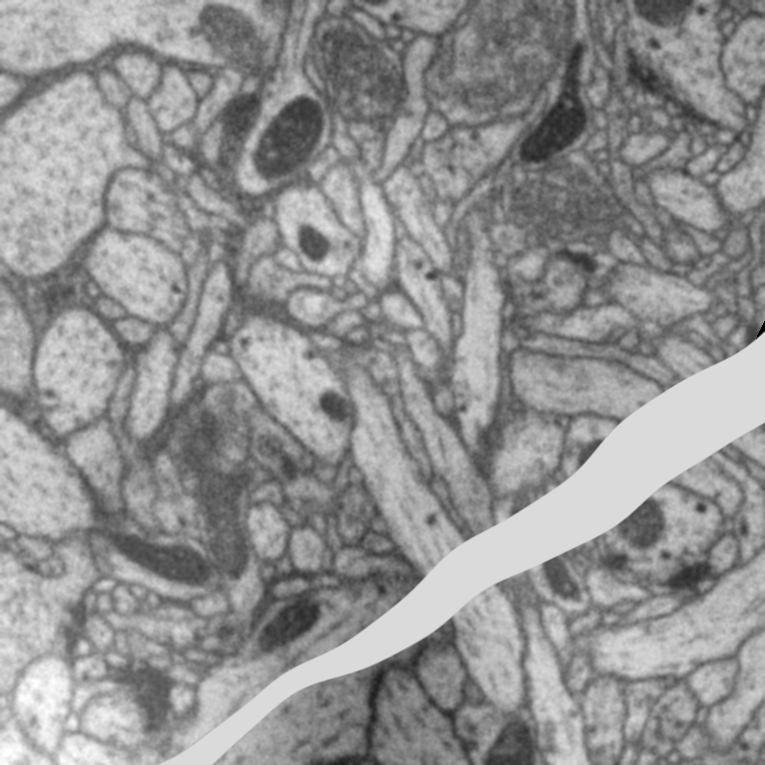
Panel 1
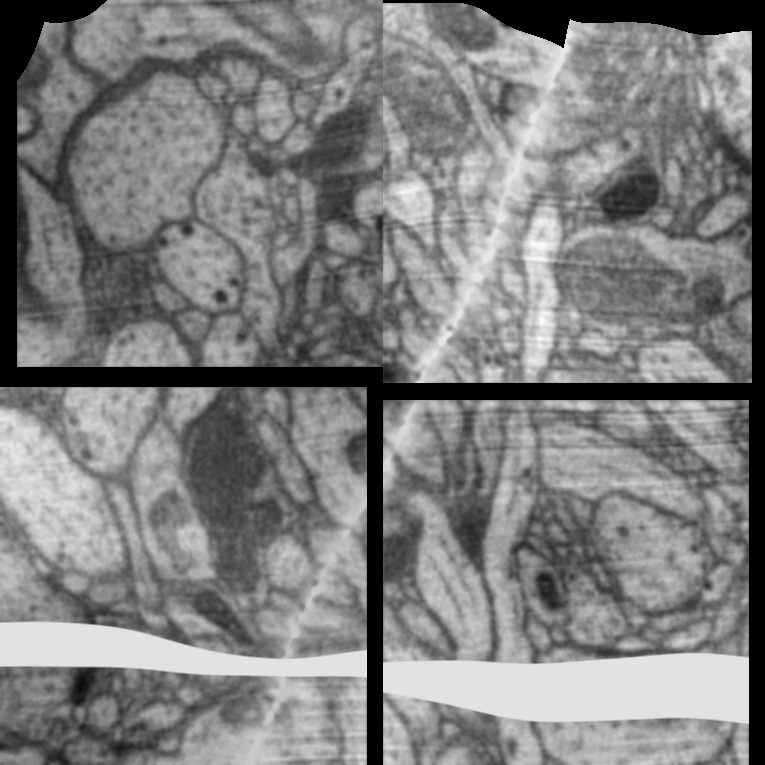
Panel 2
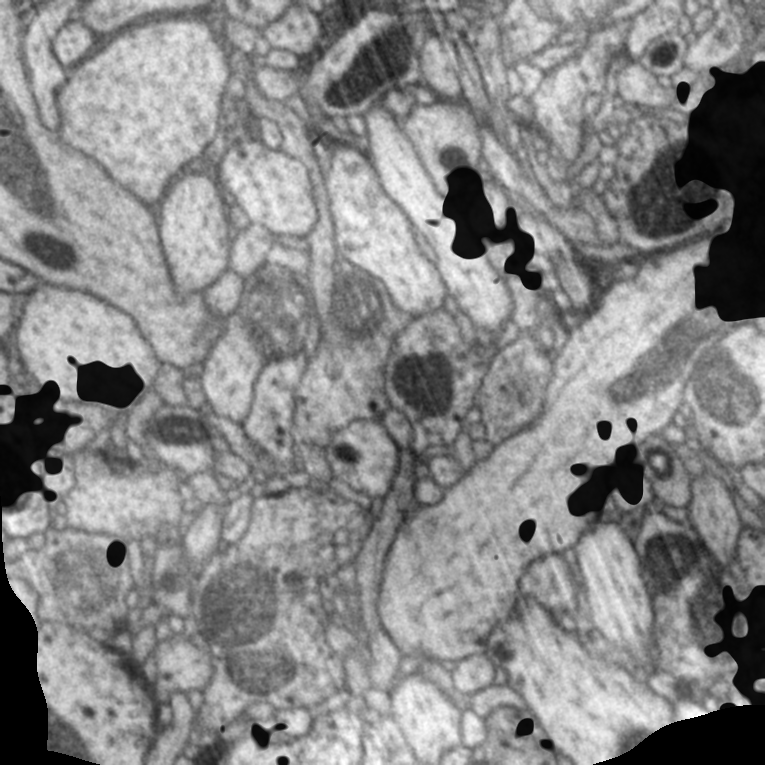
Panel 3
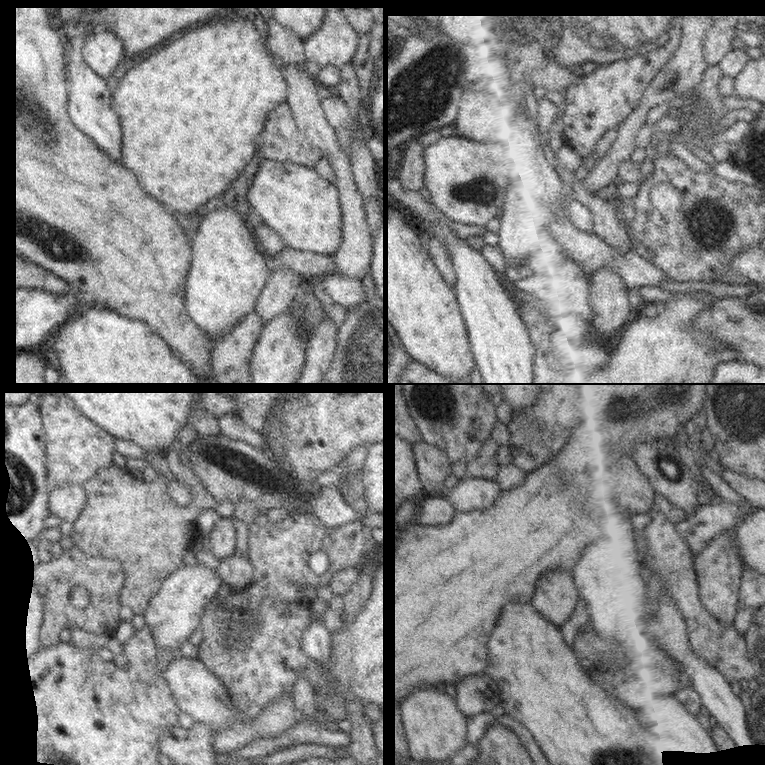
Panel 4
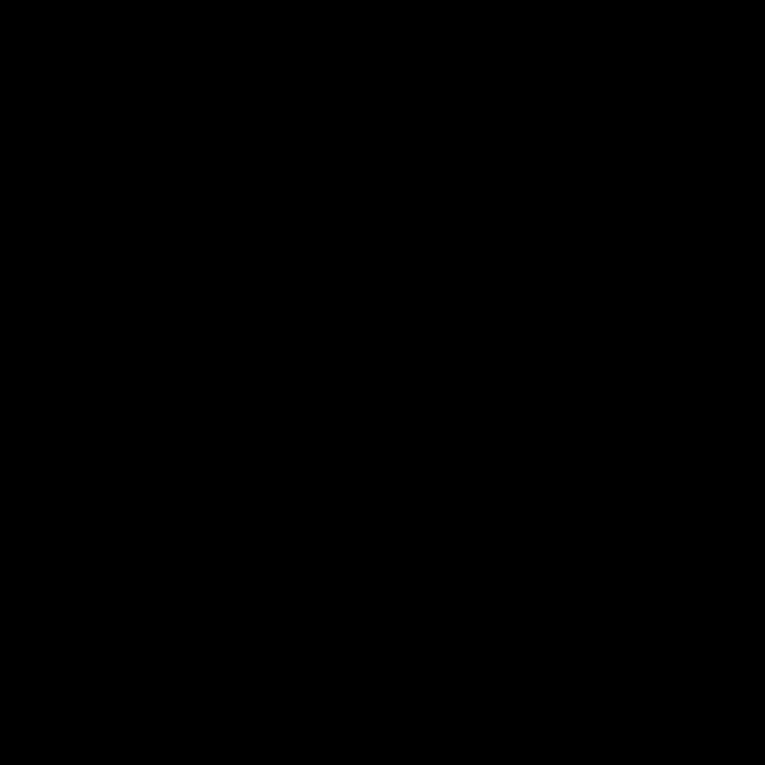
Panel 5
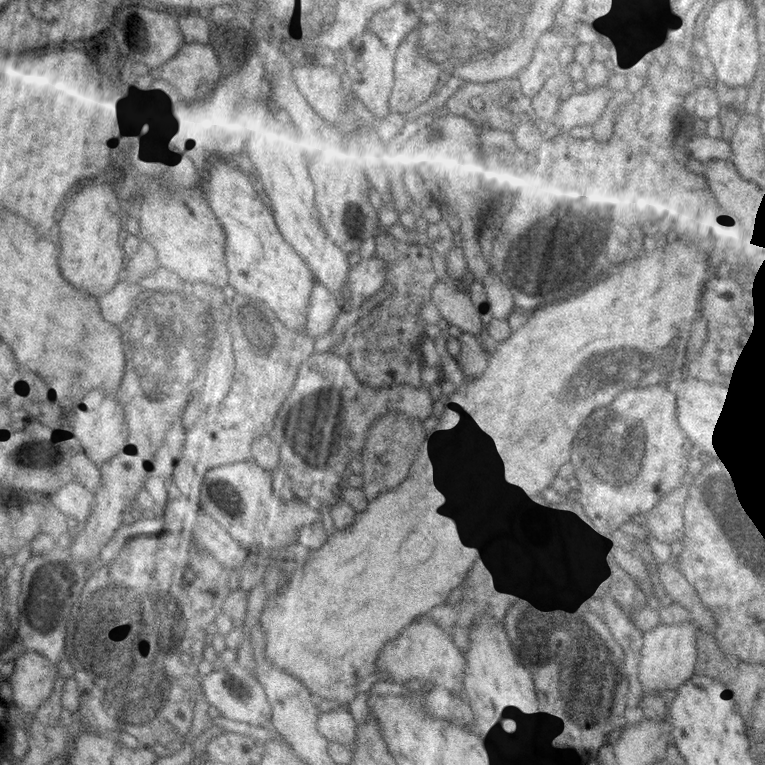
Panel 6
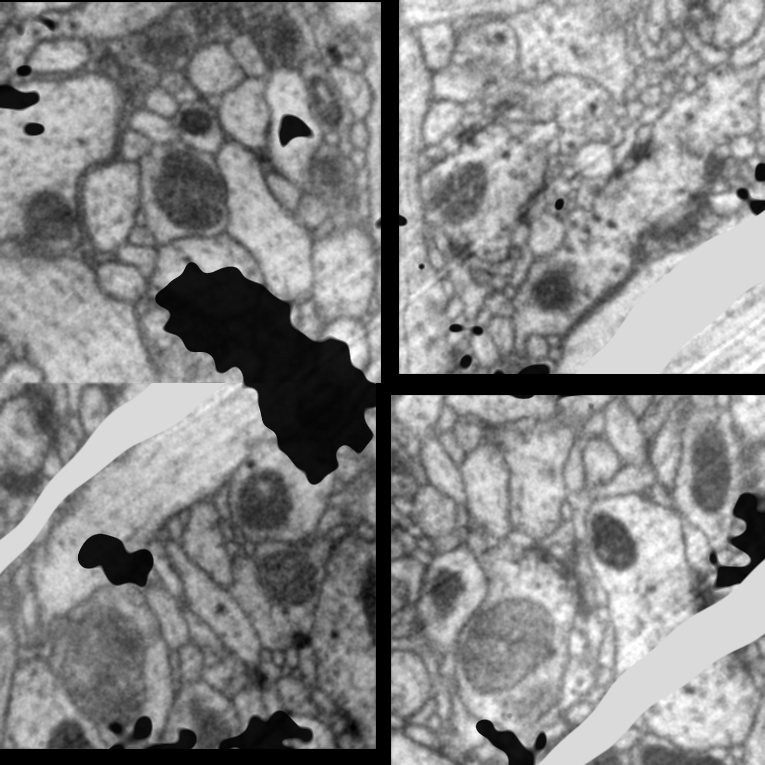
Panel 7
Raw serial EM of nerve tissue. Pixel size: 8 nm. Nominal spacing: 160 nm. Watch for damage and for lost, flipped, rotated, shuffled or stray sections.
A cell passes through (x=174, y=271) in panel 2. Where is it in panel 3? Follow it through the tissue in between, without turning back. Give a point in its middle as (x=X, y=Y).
(x=278, y=190)

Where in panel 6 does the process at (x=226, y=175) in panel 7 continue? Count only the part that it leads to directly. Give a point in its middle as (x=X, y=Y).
(x=260, y=264)

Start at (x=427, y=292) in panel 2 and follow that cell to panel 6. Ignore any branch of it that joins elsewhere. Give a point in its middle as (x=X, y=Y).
(x=321, y=86)

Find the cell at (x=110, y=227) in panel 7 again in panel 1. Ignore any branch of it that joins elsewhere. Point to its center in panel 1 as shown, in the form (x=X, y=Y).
(x=79, y=363)

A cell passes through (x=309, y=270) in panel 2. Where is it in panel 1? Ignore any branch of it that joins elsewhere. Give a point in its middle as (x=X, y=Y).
(x=261, y=239)

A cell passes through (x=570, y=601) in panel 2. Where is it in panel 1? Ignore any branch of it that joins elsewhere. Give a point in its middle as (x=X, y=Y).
(x=606, y=591)

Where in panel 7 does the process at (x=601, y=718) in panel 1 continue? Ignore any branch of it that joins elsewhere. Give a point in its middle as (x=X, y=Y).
(x=204, y=543)

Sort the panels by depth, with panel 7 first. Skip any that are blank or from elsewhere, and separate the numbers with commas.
7, 6, 3, 4, 1, 2

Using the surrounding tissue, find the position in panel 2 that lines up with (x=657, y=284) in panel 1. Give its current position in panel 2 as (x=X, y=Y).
(x=709, y=370)

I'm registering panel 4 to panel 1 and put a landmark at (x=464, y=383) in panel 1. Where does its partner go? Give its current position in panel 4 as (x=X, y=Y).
(x=595, y=315)

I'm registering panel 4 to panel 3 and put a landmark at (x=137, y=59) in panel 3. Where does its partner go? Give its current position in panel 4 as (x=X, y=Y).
(x=184, y=72)

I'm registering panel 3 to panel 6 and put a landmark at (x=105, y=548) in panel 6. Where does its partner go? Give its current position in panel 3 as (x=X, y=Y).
(x=230, y=517)

